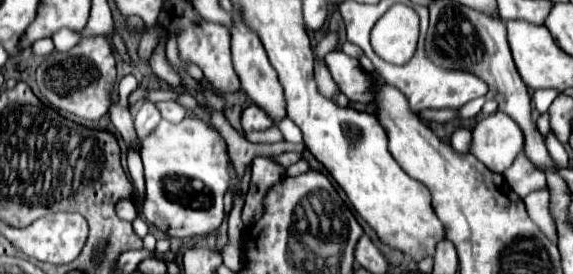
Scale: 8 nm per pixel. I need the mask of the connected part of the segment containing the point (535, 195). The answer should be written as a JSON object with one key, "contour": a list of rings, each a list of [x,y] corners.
{"contour":[[[541,187],[539,191],[533,191],[523,199],[525,209],[529,217],[535,221],[535,225],[557,243],[557,227],[549,215],[549,187]]]}

